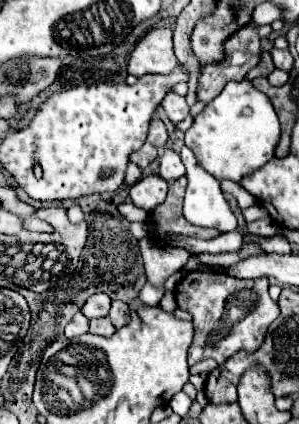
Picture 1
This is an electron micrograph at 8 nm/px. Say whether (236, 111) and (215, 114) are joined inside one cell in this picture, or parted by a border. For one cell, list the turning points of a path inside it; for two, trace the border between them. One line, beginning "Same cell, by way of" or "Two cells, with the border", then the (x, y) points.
Same cell, by way of (223, 119)

